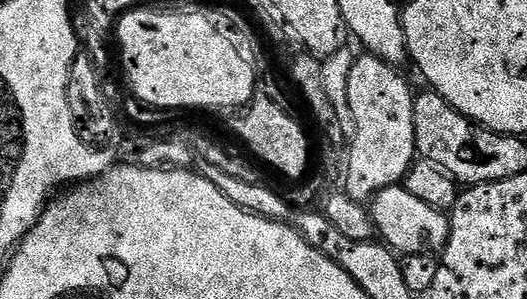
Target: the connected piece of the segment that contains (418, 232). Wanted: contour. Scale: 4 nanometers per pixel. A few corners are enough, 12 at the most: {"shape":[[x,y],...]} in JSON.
{"shape":[[401,185],[369,210],[400,256],[439,253],[450,218]]}

